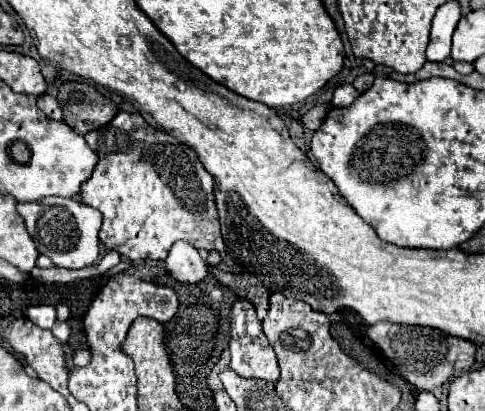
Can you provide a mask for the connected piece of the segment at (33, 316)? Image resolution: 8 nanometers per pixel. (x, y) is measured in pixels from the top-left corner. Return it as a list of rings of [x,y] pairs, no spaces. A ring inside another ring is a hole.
[[[31,305],[27,317],[41,329],[51,329],[55,323],[55,307],[51,305]]]

